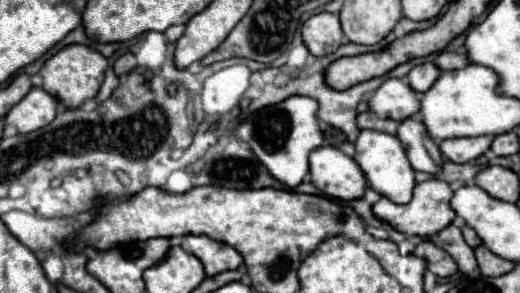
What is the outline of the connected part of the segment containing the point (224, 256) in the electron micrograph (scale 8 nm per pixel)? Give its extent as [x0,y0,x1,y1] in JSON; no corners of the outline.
[182,235,242,277]

